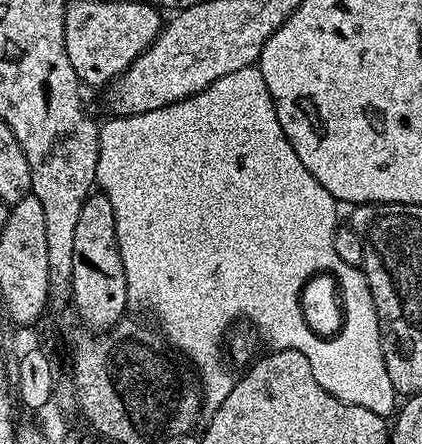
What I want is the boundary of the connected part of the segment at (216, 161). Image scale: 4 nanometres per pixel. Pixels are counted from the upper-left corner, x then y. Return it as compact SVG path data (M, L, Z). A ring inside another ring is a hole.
M256 65L239 68L239 72L227 72L227 76L215 80L203 92L175 104L155 108L155 112L113 116L108 120L110 122L102 121L99 126L96 185L100 193L105 194L107 200L111 200L111 209L115 211L117 247L123 260L123 272L127 276L127 296L134 307L137 305L141 310L150 310L161 321L160 333L195 367L201 381L202 409L209 414L217 411L234 387L235 374L232 374L228 364L223 361L223 340L227 330L237 320L243 319L254 322L261 329L262 338L271 344L273 350L303 352L303 356L307 356L307 364L311 364L311 373L315 375L315 380L319 380L321 387L331 392L331 396L359 408L371 408L371 412L376 414L392 415L398 409L399 395L391 384L391 376L387 376L387 364L381 347L381 329L377 323L377 309L369 287L369 274L361 266L346 264L335 253L333 233L339 225L339 203L331 196L331 192L327 192L327 188L323 188L323 184L319 184L319 180L315 180L315 176L311 176L311 172L307 172L307 168L303 168L303 160L299 160L295 148L291 148L279 124L273 97L267 88L267 80L263 80L261 69ZM326 268L337 270L337 275L342 279L341 287L347 295L346 301L349 302L349 326L345 326L345 334L341 334L337 342L317 342L317 338L313 338L308 318L305 318L301 311L301 289L305 274Z

